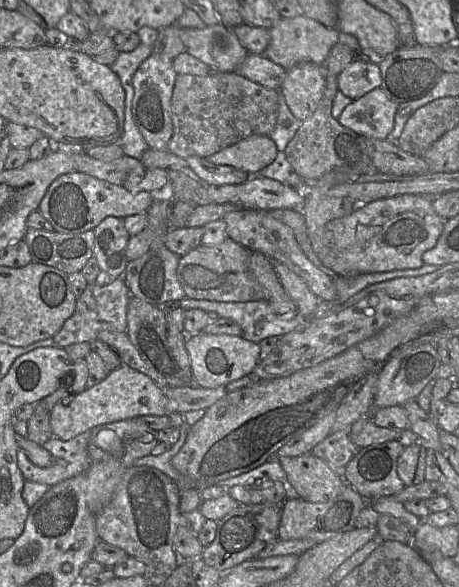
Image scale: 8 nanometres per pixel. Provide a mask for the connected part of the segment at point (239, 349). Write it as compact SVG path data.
M193 334L186 343L194 386L215 388L225 386L250 373L261 360L259 343L244 339L241 336L227 334Z

